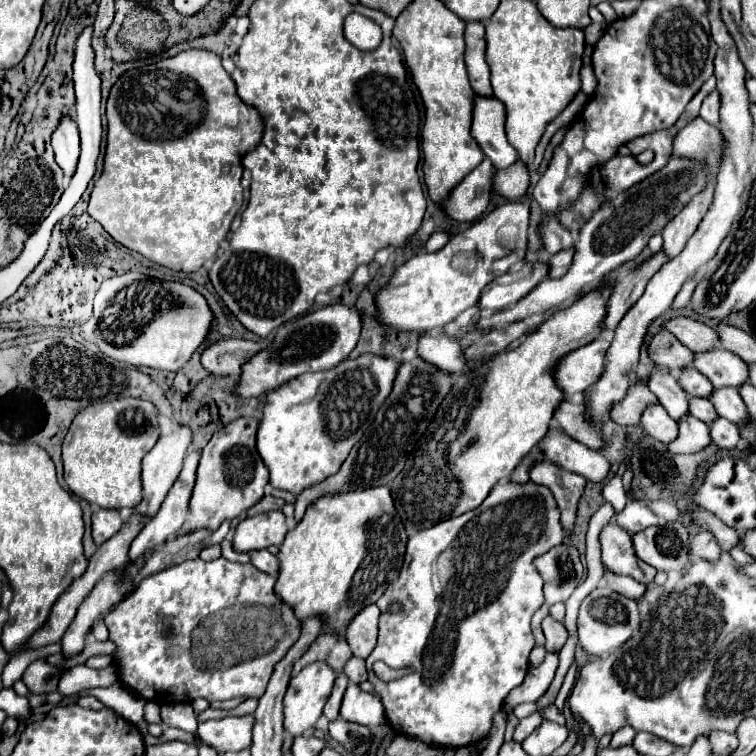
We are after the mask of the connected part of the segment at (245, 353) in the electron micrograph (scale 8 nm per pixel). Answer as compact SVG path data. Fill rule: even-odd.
M223 338L215 344L209 344L201 352L201 364L215 376L239 376L241 364L245 364L255 352L259 352L259 348L261 346L251 340Z

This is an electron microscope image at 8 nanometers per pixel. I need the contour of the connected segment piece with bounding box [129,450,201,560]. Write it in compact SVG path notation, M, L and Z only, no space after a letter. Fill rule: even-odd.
M189 450L185 454L185 464L179 478L171 486L171 492L165 496L159 512L145 524L145 528L133 540L129 560L149 556L167 540L167 536L171 536L183 526L183 520L187 518L187 500L191 498L191 488L195 486L195 468L199 464L199 456L199 450Z

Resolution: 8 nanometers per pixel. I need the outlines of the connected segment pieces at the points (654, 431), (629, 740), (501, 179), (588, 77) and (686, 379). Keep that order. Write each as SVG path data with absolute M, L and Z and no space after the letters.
M655 404L655 408L647 408L643 412L641 424L643 424L645 432L651 438L655 438L655 440L659 440L663 444L671 444L677 438L677 434L679 434L677 422L671 420L671 416L659 404Z
M623 726L619 732L613 734L611 738L611 748L621 748L621 746L629 746L633 744L633 738L635 738L635 730L631 726Z
M517 160L517 164L513 164L507 170L495 172L495 192L509 200L523 198L527 186L529 186L529 172L521 160Z
M583 66L581 68L581 90L587 92L587 94L593 94L595 86L597 86L597 78L593 74L593 68L591 66Z
M687 368L687 372L679 374L679 384L683 386L683 390L689 396L697 396L697 398L709 398L713 394L713 386L711 382L699 374L695 368Z

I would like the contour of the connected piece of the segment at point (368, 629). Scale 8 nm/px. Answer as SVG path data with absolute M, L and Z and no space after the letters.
M371 604L367 608L363 608L363 612L359 612L355 616L355 620L351 620L351 624L345 630L345 640L353 650L353 656L357 658L367 658L375 644L377 644L377 620L381 616L381 610Z

